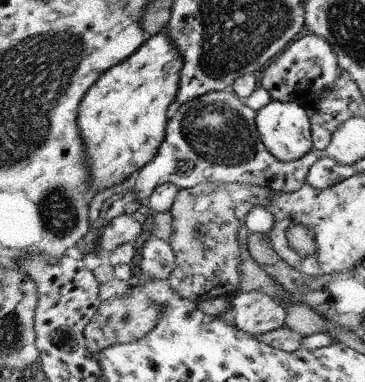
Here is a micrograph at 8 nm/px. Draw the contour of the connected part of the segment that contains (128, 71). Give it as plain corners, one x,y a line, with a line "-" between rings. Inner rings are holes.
163,30
156,36
148,37
147,42
143,44
137,52
135,52
128,60
125,60
121,65
113,68
111,72
107,72
102,80
87,94
86,100
83,102
83,108
80,113
80,126
83,130
84,140
87,144
89,156
89,165
92,171
93,184
97,187
97,192
103,192
106,189
112,188
114,185
122,184
130,175
137,174
144,166
152,162
167,136
167,125
170,123
171,107
178,96
178,87
180,84
180,71
184,66
183,56
180,54
175,42
171,39
169,32

